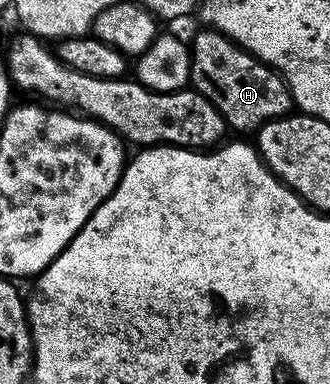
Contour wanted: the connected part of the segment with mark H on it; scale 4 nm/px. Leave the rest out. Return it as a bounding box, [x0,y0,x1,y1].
[190,31,293,133]

